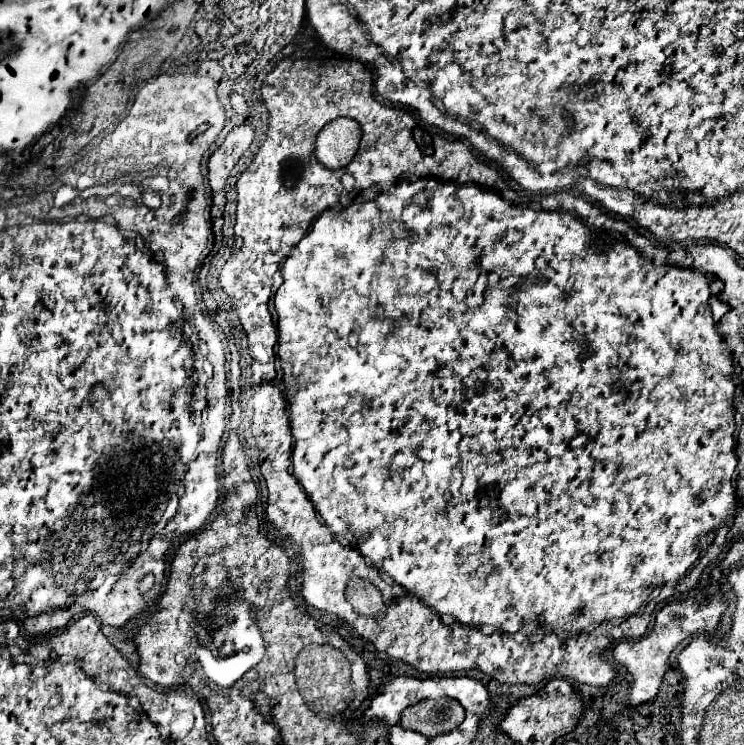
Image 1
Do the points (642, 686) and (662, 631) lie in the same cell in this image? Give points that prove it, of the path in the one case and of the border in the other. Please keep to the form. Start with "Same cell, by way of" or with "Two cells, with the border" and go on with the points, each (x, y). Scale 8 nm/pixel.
Same cell, by way of (649, 661)

